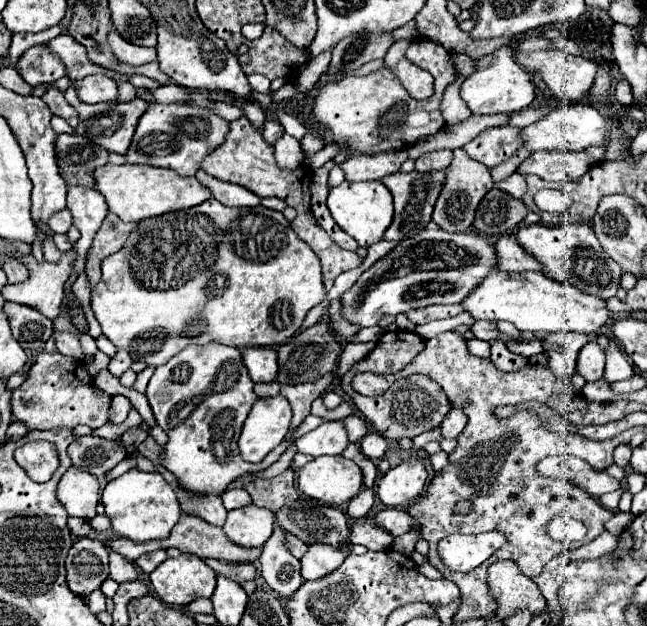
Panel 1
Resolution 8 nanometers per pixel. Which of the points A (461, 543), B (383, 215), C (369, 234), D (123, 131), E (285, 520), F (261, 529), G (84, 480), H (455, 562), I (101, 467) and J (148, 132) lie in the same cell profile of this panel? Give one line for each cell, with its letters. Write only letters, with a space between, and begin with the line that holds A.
A H
B C
D
E
F
G
I
J

